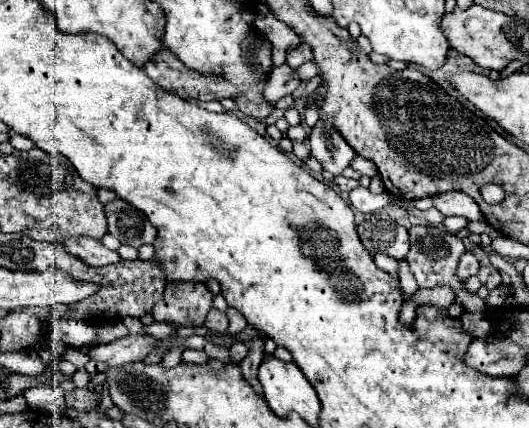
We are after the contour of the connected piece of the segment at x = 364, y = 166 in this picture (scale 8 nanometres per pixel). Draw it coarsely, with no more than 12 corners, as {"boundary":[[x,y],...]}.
{"boundary":[[354,156],[350,162],[356,172],[370,178],[378,174],[376,166],[366,158]]}

